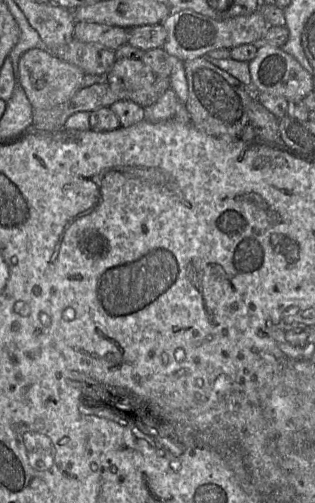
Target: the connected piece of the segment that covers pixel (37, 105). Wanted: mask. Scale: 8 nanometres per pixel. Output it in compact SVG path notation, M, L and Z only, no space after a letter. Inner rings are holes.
M42 46L24 52L18 63L18 83L32 109L50 109L66 102L82 88L84 76L80 68L57 58Z

